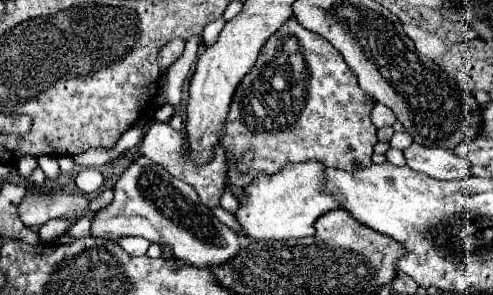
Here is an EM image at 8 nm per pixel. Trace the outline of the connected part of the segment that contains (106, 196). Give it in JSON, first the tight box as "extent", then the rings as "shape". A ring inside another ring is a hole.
{"extent":[91,188,114,211],"shape":[[[113,188],[111,189],[106,189],[101,193],[99,196],[96,198],[92,199],[91,201],[91,210],[92,211],[99,211],[100,209],[106,207],[110,202],[112,202],[114,198],[114,190]]]}

